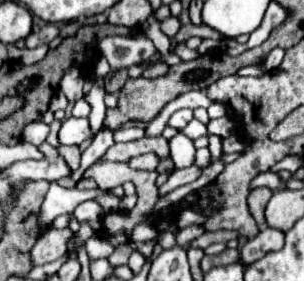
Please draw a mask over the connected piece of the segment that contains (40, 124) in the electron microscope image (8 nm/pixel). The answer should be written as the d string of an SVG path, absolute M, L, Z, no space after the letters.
M35 120L35 122L31 122L31 124L25 126L25 130L23 130L23 140L39 146L41 142L45 142L47 134L49 134L49 126L47 126L43 120Z

